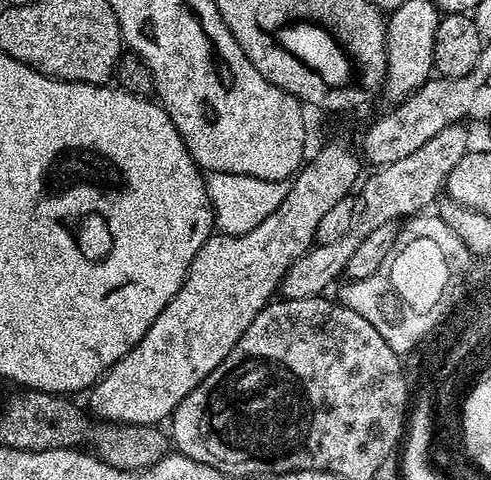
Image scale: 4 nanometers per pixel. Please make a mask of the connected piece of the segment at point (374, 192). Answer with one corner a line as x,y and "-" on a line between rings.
465,125
449,126
444,132
436,132
432,140
420,144
412,156
404,156
404,160
396,160
387,166
379,166
373,172
370,179
363,181
360,186
362,190
362,202
360,198
360,217
348,232
348,236
340,236
333,244
313,245
310,251
300,260
288,268
286,275
280,283
280,294
283,298
292,300
304,300
305,298
317,298
325,295
326,290
339,277
345,275
346,265
360,245
360,240
372,232
372,228
380,228
380,224
406,220
413,215
421,215
427,208
433,207
443,193
448,176
456,164
471,149
472,143
466,135

